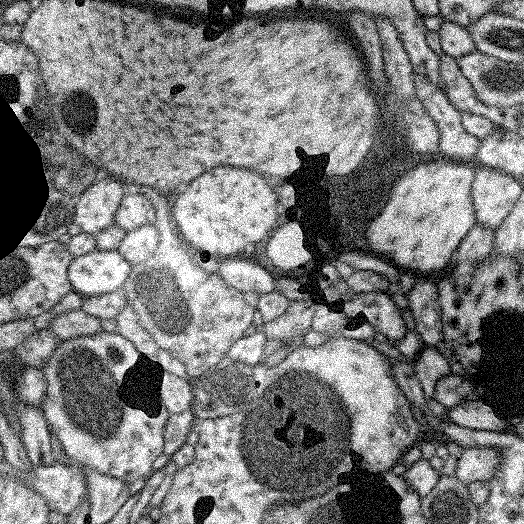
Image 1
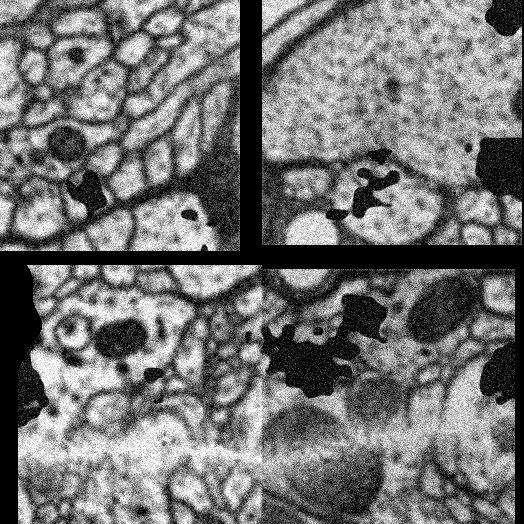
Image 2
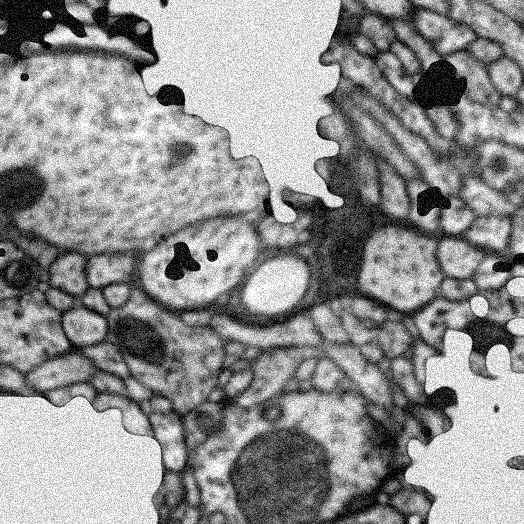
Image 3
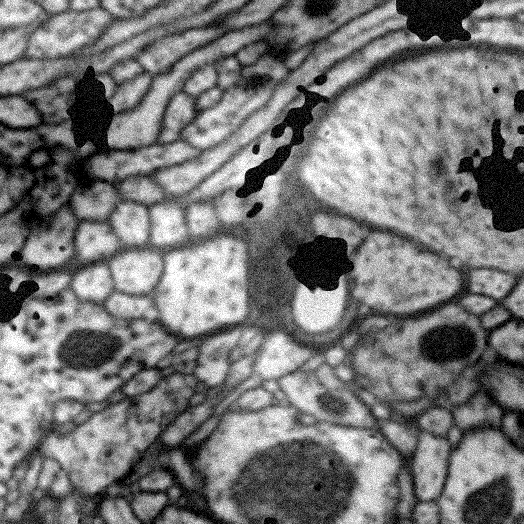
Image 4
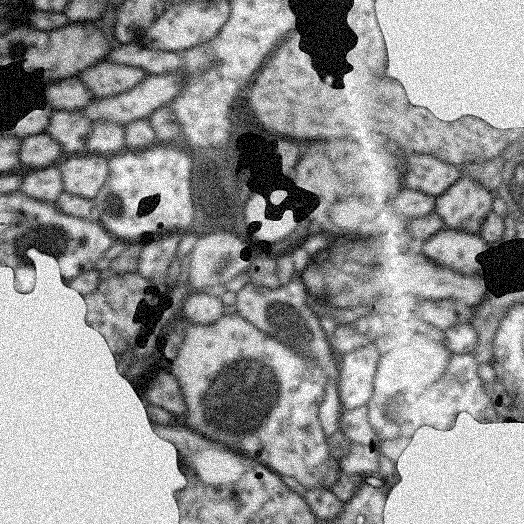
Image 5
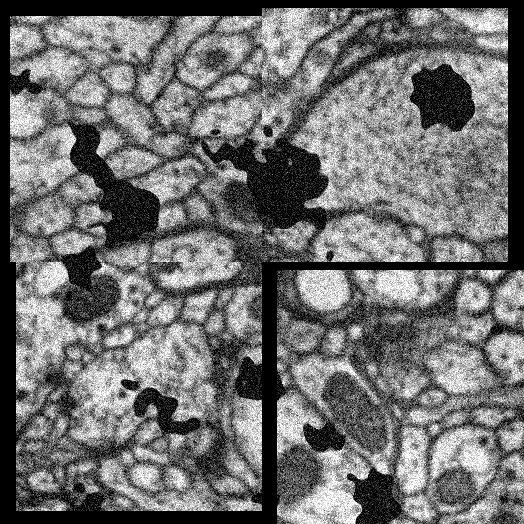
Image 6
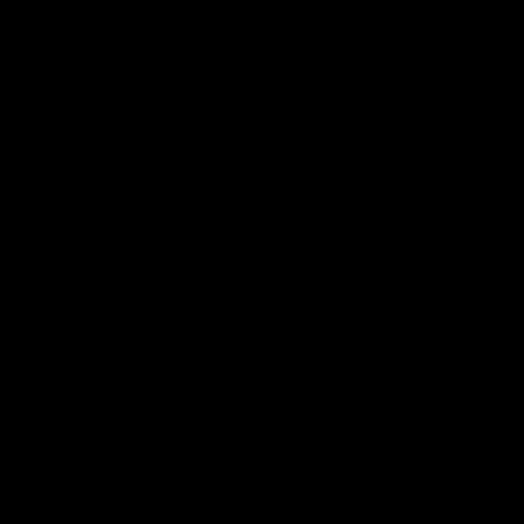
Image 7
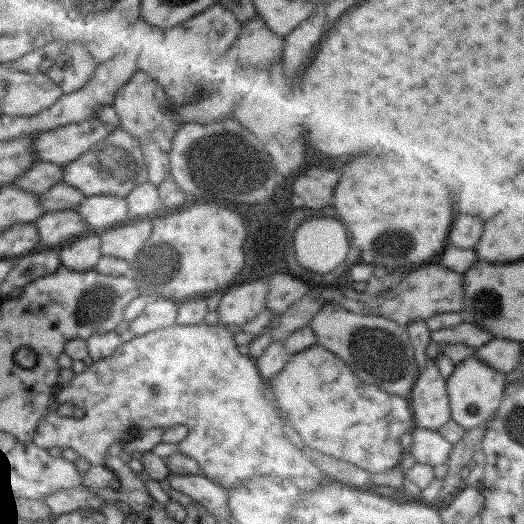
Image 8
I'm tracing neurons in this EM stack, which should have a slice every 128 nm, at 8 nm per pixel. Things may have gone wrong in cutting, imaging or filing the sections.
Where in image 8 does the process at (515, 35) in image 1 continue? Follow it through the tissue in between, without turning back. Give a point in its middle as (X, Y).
(141, 107)

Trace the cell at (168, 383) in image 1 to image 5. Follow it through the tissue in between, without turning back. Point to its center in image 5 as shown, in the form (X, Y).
(356, 377)

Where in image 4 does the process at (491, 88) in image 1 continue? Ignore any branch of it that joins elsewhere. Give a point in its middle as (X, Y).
(180, 111)

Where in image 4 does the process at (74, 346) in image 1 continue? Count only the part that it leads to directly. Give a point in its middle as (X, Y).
(491, 487)

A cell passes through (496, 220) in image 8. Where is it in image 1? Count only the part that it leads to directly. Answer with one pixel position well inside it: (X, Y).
(95, 206)

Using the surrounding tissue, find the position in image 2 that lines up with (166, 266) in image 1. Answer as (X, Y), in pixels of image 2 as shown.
(440, 277)

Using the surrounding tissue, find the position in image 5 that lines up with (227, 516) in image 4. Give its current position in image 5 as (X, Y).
(193, 426)

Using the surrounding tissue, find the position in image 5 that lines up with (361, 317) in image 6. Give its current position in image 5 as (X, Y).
(304, 251)

